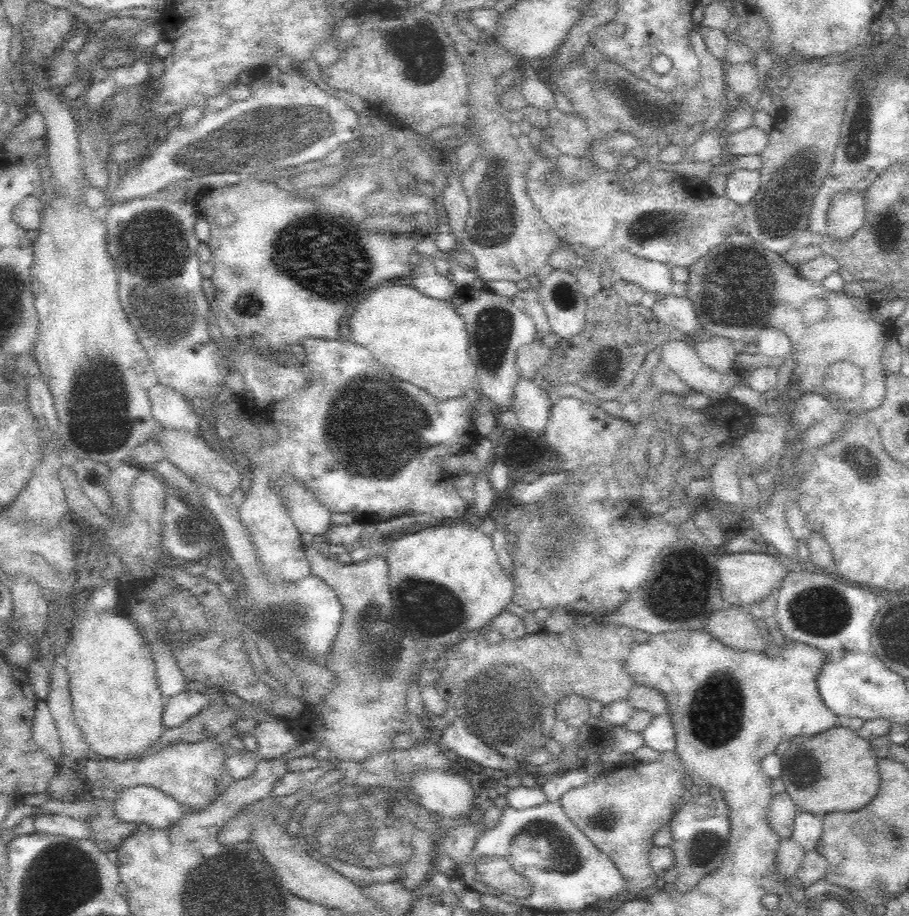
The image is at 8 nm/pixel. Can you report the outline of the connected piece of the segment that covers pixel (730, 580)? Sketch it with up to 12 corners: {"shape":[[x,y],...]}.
{"shape":[[766,552],[718,558],[724,608],[752,604],[788,574]]}

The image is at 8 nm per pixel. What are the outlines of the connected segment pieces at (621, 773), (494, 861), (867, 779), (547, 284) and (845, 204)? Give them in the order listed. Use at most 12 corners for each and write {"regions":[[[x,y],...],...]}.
{"regions":[[[680,758],[608,766],[560,800],[632,896],[686,796]],[[480,858],[476,876],[490,888],[516,896],[532,894],[528,878],[504,858]],[[832,728],[792,742],[782,782],[800,812],[864,810],[870,740]],[[572,272],[540,284],[540,304],[562,340],[586,328],[588,300]],[[858,192],[832,198],[826,220],[832,240],[846,240],[864,226]]]}

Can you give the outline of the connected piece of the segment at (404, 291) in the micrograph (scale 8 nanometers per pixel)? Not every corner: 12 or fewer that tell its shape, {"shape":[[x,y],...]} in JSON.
{"shape":[[378,286],[346,332],[438,400],[478,388],[466,322]]}

